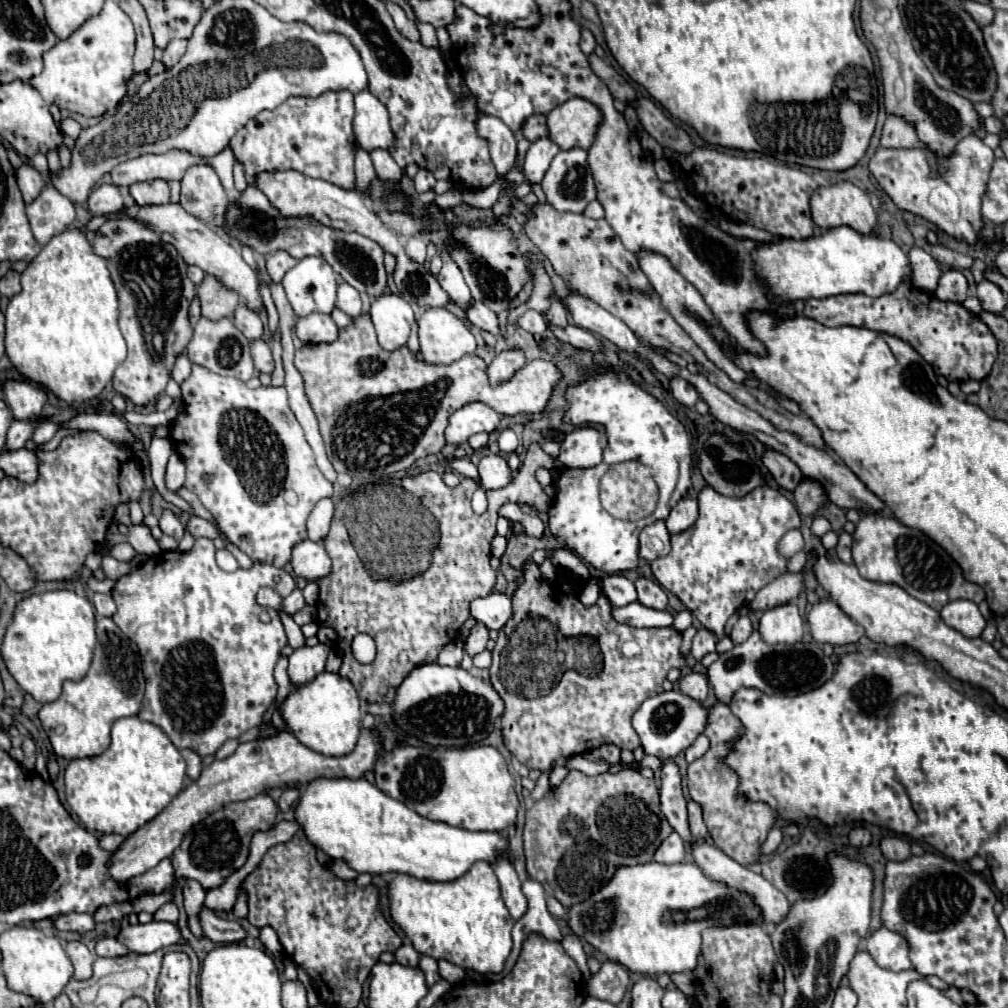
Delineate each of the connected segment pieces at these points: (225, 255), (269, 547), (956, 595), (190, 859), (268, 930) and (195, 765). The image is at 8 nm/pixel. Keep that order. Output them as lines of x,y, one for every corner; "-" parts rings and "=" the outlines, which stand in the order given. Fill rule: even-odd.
133,204
133,206
127,206
125,212
131,218
143,220
143,224
153,228
153,232
157,232
163,242
173,244
187,264
199,266
205,274
215,276
225,288
237,292
249,310
259,312
263,308
263,298
259,294
257,274
249,268
249,264
245,264
239,250
233,248
231,242
227,240
227,236
223,236
219,230
215,230
209,224
205,224
203,220
187,214
179,204
163,204
163,206
137,206
137,204
=
193,366
189,380
181,384
183,412
171,424
173,448
185,458
187,480
185,488
195,492
201,504
213,514
223,536
245,552
253,562
265,562
283,568
291,560
291,550
307,540
307,518
321,498
333,496
333,484
319,472
311,446
303,436
303,428
295,420
285,388
247,388
245,382
207,372
-
211,472
213,480
207,484
203,474
=
867,514
861,518
853,532
853,562
863,578
899,584
907,594
929,606
935,606
937,610
947,602
961,598
977,604
985,600
983,588
967,582
959,564
939,544
935,544
921,530
909,528
889,516
=
259,794
245,802
231,802
195,824
183,838
181,846
171,854
177,880
197,880
205,890
219,888
233,872
237,872
249,856
249,844
255,832
269,830
277,816
277,804
269,794
=
263,926
263,928
261,928
261,942
263,942
263,946
265,946
273,956
277,956
277,958
283,958
283,956
285,956
283,946
279,944
279,938
277,938
277,934
275,934
275,930
273,930
271,926
=
181,750
181,756
187,762
187,776
191,780
197,780
201,774
201,758
193,750

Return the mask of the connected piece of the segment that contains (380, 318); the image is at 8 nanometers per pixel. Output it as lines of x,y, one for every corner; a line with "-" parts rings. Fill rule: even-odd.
383,294
371,304
371,320
379,346
387,352
403,348
411,336
411,326
415,324
409,302
395,294

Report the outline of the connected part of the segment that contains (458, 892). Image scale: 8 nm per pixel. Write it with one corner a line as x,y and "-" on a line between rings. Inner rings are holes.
475,862
471,870
453,882
427,882
397,874
389,886
391,916
411,938
419,954
449,960
479,974
499,974
511,952
513,920
503,904
499,882
487,862

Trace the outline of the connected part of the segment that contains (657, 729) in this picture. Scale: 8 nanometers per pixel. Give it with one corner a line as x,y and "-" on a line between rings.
679,690
661,692
653,698
647,698
633,714
633,728
641,740
645,754
653,754
661,762
675,758
679,752
685,752
693,744
693,740
705,730
705,724
707,710
697,700
691,700

